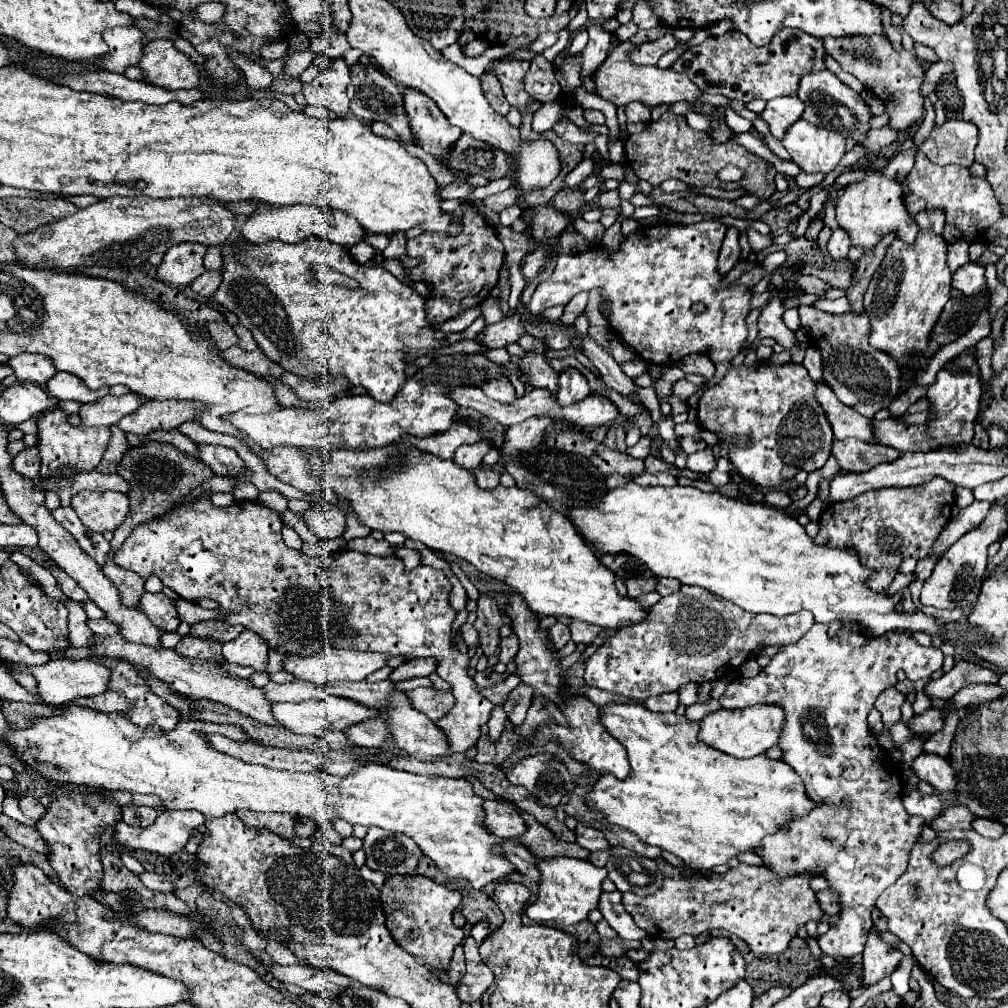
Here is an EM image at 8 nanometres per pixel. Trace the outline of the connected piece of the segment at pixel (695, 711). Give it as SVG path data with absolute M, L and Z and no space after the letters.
M712 699L707 703L696 703L688 707L685 711L685 715L687 719L690 721L701 721L703 717L712 713L713 711L717 711L721 709L721 704L718 699Z

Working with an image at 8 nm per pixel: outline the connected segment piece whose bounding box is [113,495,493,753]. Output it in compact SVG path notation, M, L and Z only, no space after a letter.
M203 495L191 505L179 505L163 517L137 525L121 549L113 553L113 561L117 561L117 565L123 569L141 575L143 579L157 575L163 585L175 591L181 599L197 601L209 597L217 601L219 611L227 613L223 621L257 631L257 635L261 635L269 647L283 653L317 653L325 647L337 647L373 651L389 657L401 655L403 659L437 657L437 675L451 685L455 695L453 709L449 709L449 713L437 721L437 727L445 731L451 753L475 747L477 739L481 737L481 727L491 717L493 703L481 697L475 681L467 675L469 657L451 649L451 623L457 613L449 605L451 583L443 571L427 565L405 571L403 561L395 555L375 557L357 551L333 553L333 559L311 559L283 543L281 527L281 515L257 501L239 501L239 505L221 509L211 503L211 495Z

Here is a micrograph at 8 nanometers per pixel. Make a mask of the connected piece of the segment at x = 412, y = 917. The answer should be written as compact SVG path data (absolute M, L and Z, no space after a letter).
M409 875L399 877L399 881L391 881L387 877L381 889L381 905L387 917L387 929L401 949L421 959L429 969L443 971L449 969L449 961L453 957L453 949L463 941L463 929L455 927L451 917L457 905L461 903L461 891L447 889L427 877Z

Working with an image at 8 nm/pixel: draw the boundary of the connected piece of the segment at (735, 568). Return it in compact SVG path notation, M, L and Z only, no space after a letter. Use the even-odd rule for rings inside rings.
M627 483L623 487L609 489L595 507L569 507L567 517L583 541L593 545L597 553L631 555L643 561L657 577L677 579L683 585L699 585L749 613L769 613L783 617L805 609L815 615L817 623L829 625L831 637L837 633L837 629L841 629L841 619L857 621L865 633L875 635L893 629L927 631L929 635L941 631L941 625L937 625L935 619L915 609L907 587L893 597L887 597L885 593L873 593L865 587L869 569L857 561L857 553L853 553L853 549L821 549L819 545L813 545L813 539L805 533L795 517L763 503L729 499L717 491L705 493L697 487L639 487L637 483ZM899 601L907 611L915 613L899 615L893 611Z

